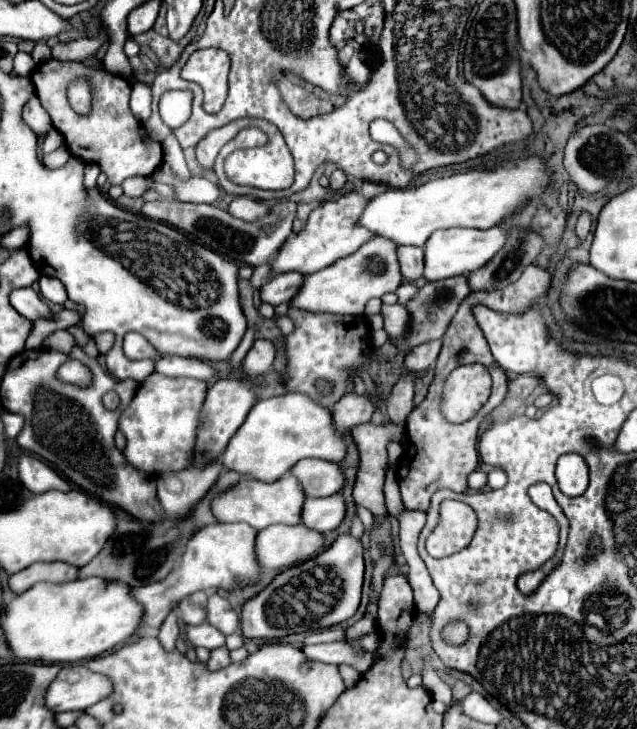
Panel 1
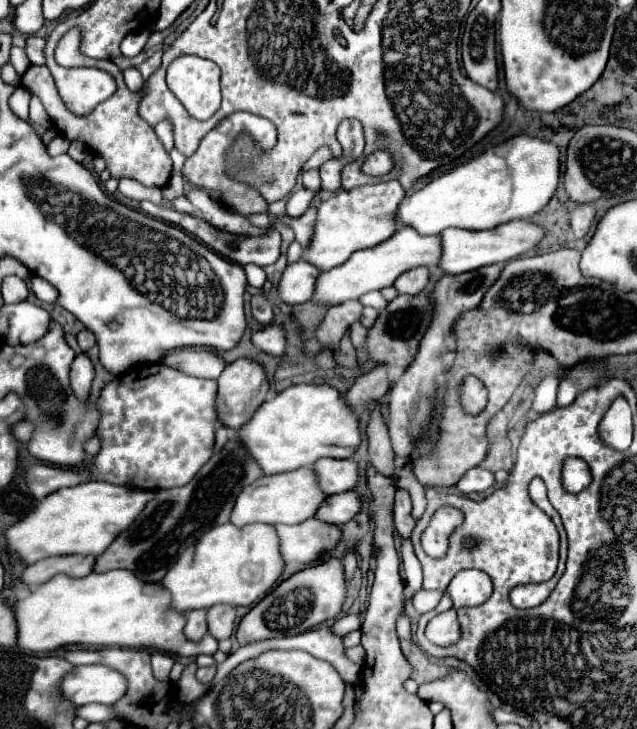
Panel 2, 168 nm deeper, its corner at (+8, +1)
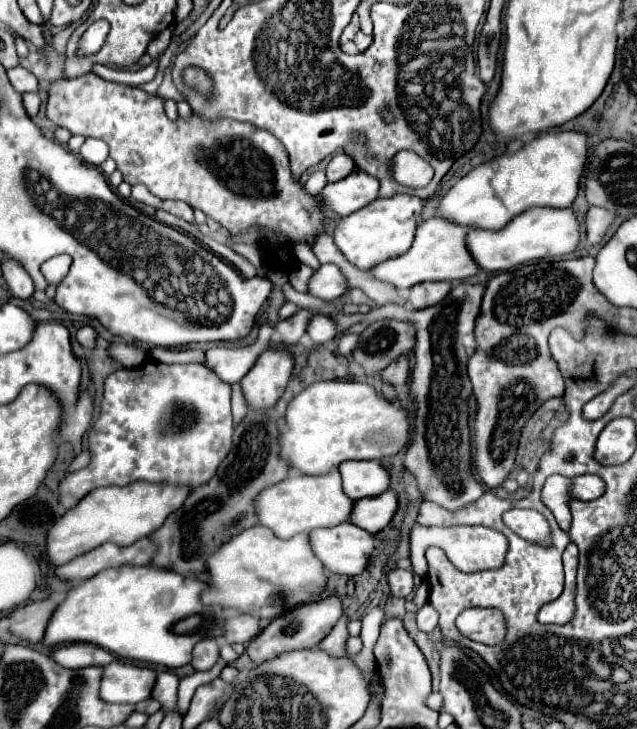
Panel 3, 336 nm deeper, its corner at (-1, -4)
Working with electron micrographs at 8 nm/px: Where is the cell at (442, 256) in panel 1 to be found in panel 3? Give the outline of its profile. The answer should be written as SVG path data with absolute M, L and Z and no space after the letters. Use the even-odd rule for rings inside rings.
M529 209L529 213L521 213L521 217L515 217L505 229L497 233L471 229L465 241L469 253L473 255L473 261L481 265L481 271L495 273L495 271L507 271L531 259L571 253L579 243L579 223L573 217L571 209Z

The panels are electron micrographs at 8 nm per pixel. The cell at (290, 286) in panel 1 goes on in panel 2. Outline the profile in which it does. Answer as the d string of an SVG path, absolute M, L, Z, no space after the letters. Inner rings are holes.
M306 260L290 264L284 270L280 284L276 286L278 296L286 304L304 304L312 298L318 276L320 276L320 270L312 264L308 264Z

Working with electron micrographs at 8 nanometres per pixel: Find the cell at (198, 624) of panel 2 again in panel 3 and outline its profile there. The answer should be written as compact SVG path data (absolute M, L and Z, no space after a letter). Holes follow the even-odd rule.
M201 639L195 647L193 647L193 661L191 665L197 671L205 671L211 669L219 659L219 647L215 639Z

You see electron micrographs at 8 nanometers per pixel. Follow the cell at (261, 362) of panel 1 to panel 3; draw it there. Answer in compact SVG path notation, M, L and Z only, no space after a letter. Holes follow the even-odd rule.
M299 311L299 313L295 313L293 317L289 317L289 319L285 319L285 321L279 321L279 323L275 325L275 329L277 329L277 333L279 333L281 343L287 345L287 347L297 345L297 341L301 339L301 335L303 335L305 329L307 329L309 317L311 317L309 311Z

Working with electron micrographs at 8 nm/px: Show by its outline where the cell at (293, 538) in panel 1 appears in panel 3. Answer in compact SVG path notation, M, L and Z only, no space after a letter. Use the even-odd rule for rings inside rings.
M341 523L329 529L313 529L309 545L325 569L341 575L359 575L373 553L375 539L351 523Z

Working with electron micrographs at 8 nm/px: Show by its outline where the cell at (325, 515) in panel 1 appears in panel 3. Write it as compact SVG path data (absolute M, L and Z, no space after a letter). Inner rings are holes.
M389 489L375 497L365 497L355 501L349 515L349 523L369 533L379 533L391 521L395 509L397 509L397 493Z

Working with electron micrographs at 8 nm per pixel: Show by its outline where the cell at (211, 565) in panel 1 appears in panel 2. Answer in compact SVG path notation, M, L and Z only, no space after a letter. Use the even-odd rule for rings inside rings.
M232 522L210 528L194 546L180 556L160 582L172 592L172 604L178 610L210 608L216 604L256 606L272 588L276 588L282 572L284 558L278 544L276 528L268 524L234 526Z

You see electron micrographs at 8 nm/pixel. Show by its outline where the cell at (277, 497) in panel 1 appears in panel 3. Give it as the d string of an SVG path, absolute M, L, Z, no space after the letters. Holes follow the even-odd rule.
M337 469L311 477L311 475L291 475L281 483L263 489L255 497L255 513L261 525L269 527L277 537L293 537L297 533L309 533L317 527L335 527L349 519L353 499L345 497L341 489L341 475Z

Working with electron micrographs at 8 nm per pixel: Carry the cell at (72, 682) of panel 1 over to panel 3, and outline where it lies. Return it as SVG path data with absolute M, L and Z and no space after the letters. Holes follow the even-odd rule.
M111 663L103 667L99 697L105 703L137 705L149 699L155 683L155 671L131 663Z

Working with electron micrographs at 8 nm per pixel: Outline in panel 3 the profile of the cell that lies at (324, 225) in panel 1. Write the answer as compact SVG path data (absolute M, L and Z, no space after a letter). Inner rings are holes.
M395 195L389 199L379 197L369 205L365 205L363 209L339 219L333 231L335 245L351 265L367 271L369 267L385 259L399 257L411 247L415 237L415 225L417 225L415 217L421 213L421 209L423 209L423 201L415 195Z

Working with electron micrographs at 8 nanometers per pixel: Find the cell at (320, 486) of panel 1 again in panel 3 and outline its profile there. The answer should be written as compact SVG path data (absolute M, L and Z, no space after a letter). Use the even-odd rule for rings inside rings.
M345 461L339 465L339 473L343 477L343 493L353 501L373 497L389 487L387 469L379 461Z

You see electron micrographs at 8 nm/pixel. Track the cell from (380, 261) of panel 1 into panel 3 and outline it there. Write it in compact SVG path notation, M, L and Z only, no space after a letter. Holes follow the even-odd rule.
M431 217L427 221L423 221L417 227L415 233L415 241L411 245L411 249L399 257L393 257L389 261L381 261L375 267L369 269L369 273L383 281L389 283L397 289L407 289L413 287L417 283L423 281L453 281L453 279L467 279L471 275L475 275L479 271L479 267L471 261L471 255L467 251L465 245L465 235L469 229L461 227L461 225L453 225L451 221L439 219L439 217Z

